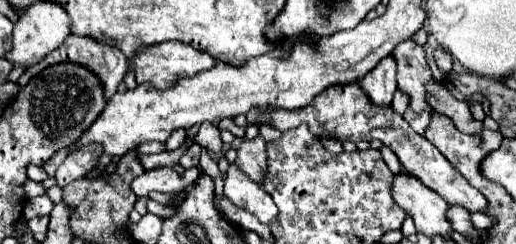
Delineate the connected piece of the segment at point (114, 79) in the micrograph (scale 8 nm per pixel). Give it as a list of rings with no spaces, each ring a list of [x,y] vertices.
[[[70,34],[70,38],[66,38],[60,48],[56,48],[54,52],[50,52],[42,62],[30,66],[30,68],[22,74],[22,78],[18,80],[18,84],[20,84],[20,86],[26,86],[26,82],[28,82],[34,74],[38,74],[38,70],[44,70],[44,68],[48,68],[48,66],[52,66],[52,64],[58,64],[58,62],[78,62],[78,64],[88,66],[92,72],[96,72],[96,74],[100,76],[102,84],[104,84],[104,92],[106,92],[104,96],[106,96],[106,100],[110,100],[110,98],[116,94],[116,88],[118,88],[118,84],[122,82],[122,78],[124,78],[124,74],[126,74],[126,70],[128,70],[128,58],[126,58],[122,52],[118,52],[116,46],[98,44],[98,42],[94,42],[92,38],[78,38],[76,34]]]

